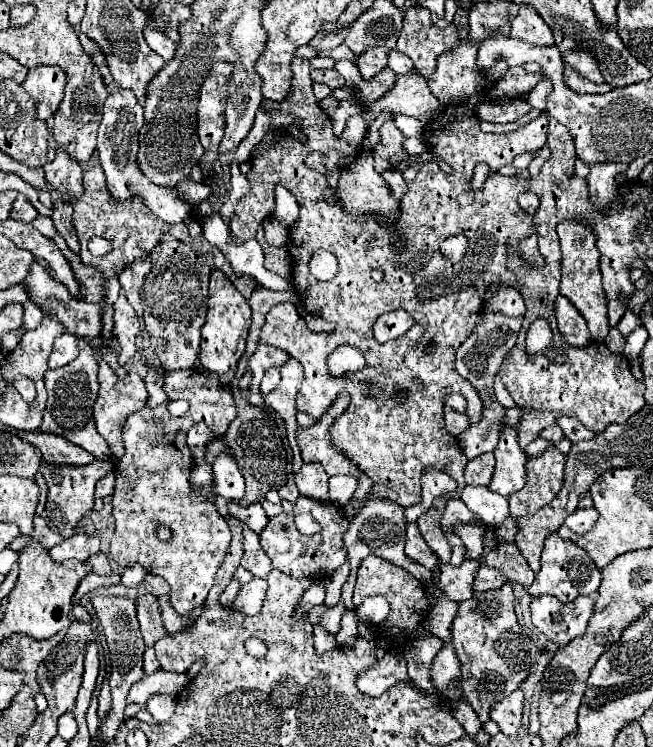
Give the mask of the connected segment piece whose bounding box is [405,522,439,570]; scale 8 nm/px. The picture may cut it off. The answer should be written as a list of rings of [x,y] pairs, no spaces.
[[[407,522],[407,532],[405,532],[405,554],[423,564],[429,570],[435,570],[435,566],[439,566],[437,556],[431,552],[431,548],[425,544],[425,540],[419,534],[419,528],[415,522]]]

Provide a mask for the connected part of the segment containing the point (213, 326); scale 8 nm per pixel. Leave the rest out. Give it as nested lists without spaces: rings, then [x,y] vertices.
[[[221,270],[211,272],[211,284],[209,284],[209,302],[207,302],[207,318],[201,328],[201,354],[199,362],[207,370],[215,372],[219,376],[219,382],[225,390],[229,390],[229,384],[235,376],[237,362],[245,352],[245,340],[251,326],[251,308],[247,300],[241,296],[241,292],[229,282],[229,278]]]

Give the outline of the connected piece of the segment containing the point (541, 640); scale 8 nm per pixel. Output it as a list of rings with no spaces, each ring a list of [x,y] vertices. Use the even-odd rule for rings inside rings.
[[[509,582],[497,590],[475,592],[471,600],[459,604],[453,620],[453,646],[461,662],[463,698],[471,704],[481,722],[489,720],[491,704],[511,694],[529,676],[543,674],[559,650],[559,646],[535,626],[517,622],[513,600],[513,586]]]

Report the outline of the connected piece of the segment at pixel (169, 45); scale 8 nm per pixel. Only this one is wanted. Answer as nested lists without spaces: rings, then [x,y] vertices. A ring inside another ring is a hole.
[[[145,26],[145,28],[143,28],[143,36],[145,36],[145,42],[149,44],[149,48],[151,48],[153,52],[157,52],[165,62],[175,56],[175,48],[177,48],[175,42],[169,40],[169,38],[165,38],[157,28]]]

